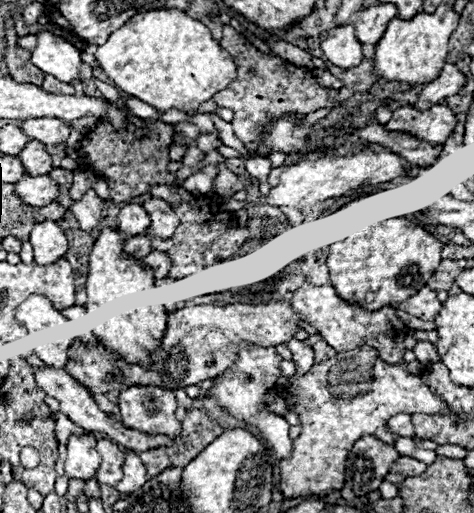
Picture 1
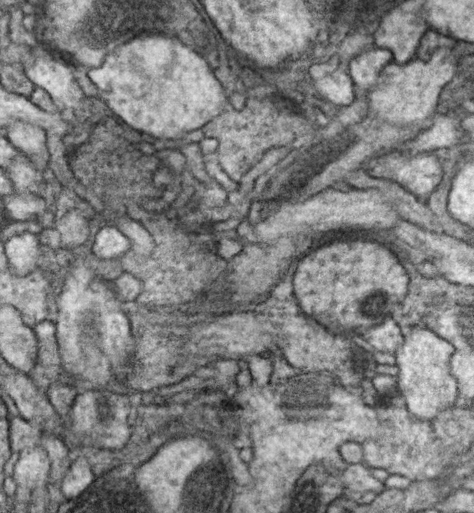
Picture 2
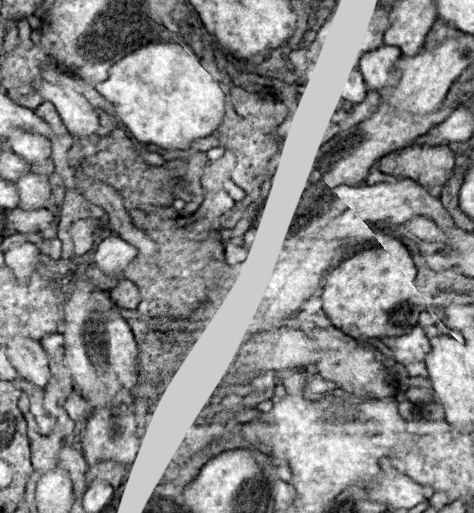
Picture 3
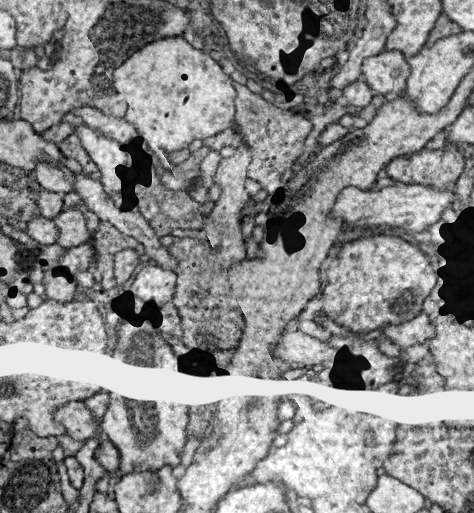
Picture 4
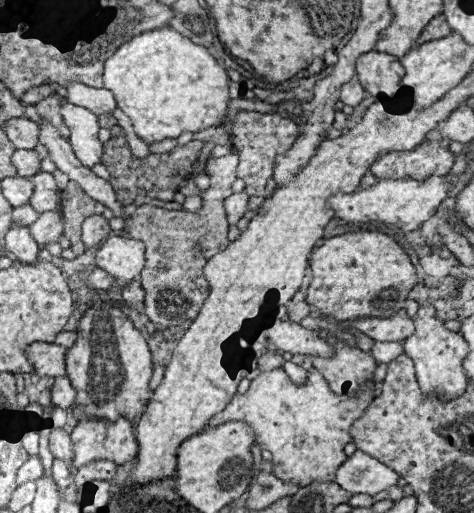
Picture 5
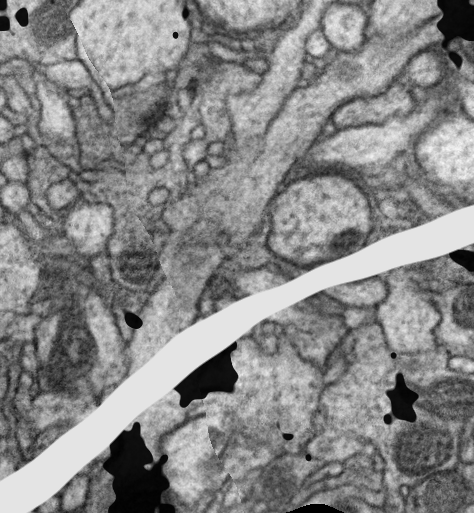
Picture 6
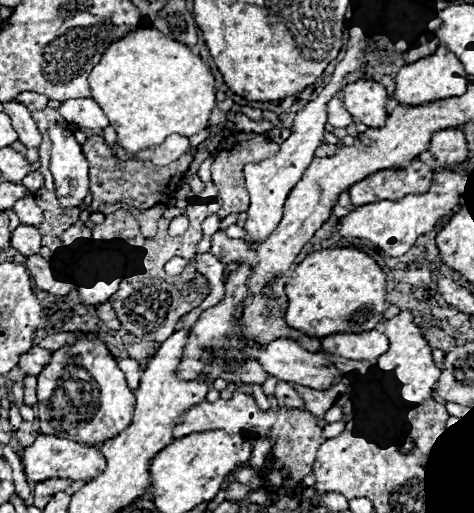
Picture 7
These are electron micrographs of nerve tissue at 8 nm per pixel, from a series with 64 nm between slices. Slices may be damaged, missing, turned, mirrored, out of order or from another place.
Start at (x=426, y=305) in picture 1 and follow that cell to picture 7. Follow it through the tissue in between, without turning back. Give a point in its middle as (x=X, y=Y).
(x=368, y=347)

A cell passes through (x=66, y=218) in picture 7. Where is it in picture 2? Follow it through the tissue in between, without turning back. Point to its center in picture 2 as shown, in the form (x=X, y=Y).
(x=67, y=201)

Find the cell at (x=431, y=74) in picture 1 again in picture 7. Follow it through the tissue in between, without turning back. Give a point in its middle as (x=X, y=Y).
(x=440, y=77)

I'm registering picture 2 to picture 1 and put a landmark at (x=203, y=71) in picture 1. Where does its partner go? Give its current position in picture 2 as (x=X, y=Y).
(x=195, y=102)

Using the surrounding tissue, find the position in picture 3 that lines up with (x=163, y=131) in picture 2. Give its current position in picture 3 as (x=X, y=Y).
(x=172, y=141)

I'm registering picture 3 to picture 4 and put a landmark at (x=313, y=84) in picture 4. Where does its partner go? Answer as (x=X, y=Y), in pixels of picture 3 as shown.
(x=280, y=64)

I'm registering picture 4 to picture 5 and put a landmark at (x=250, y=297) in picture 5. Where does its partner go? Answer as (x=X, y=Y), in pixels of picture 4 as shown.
(x=270, y=309)

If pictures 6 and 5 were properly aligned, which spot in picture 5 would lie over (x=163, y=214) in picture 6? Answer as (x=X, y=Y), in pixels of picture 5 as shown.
(x=204, y=271)

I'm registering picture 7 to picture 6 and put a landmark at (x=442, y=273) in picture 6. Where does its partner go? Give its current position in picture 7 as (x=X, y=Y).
(x=442, y=328)

